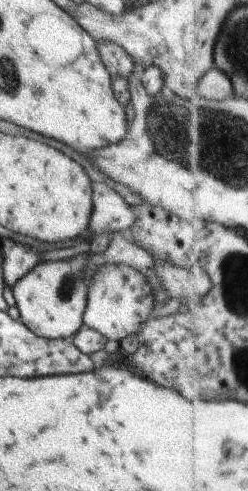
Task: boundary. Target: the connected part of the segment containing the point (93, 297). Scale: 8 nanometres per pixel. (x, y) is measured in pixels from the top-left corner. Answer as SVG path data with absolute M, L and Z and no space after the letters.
M103 265L94 272L87 288L83 325L102 334L108 341L120 342L141 330L141 326L150 318L154 304L152 288L138 270L127 265Z

